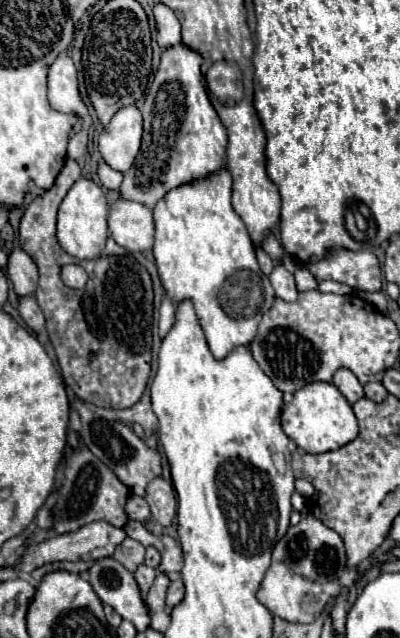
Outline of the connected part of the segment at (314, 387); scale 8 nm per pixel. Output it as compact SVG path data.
M312 382L294 394L294 400L282 410L282 430L308 454L322 454L338 450L358 436L358 422L348 400L328 382Z

